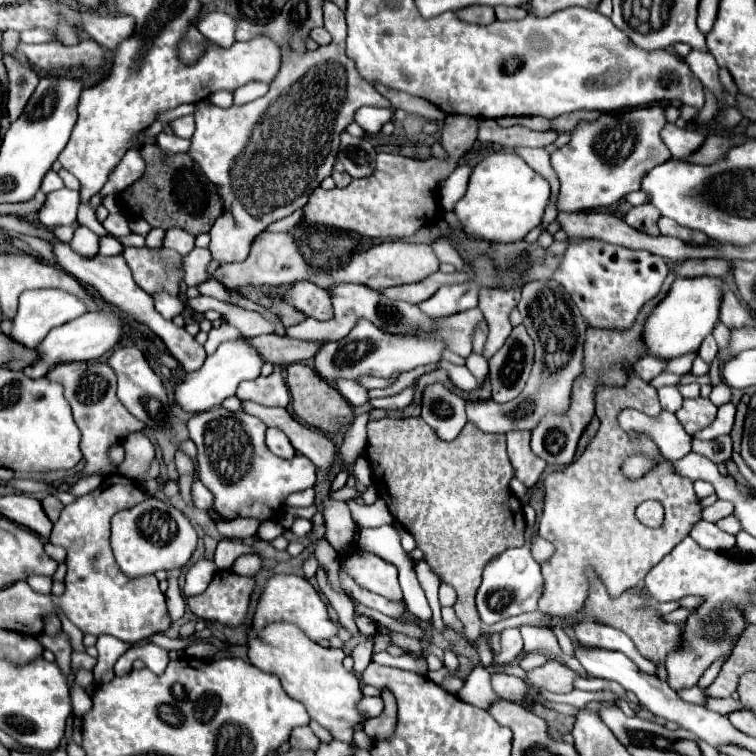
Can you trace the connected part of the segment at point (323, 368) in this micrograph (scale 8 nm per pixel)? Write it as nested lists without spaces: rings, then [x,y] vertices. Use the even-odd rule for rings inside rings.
[[[360,320],[356,328],[338,342],[326,342],[314,358],[314,370],[326,382],[336,382],[338,378],[358,380],[362,376],[390,378],[394,372],[408,372],[412,368],[432,364],[440,360],[444,350],[442,342],[428,342],[416,336],[396,336],[378,330],[372,322]]]

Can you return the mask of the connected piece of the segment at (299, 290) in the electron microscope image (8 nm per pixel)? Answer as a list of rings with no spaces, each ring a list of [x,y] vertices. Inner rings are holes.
[[[308,280],[292,282],[284,294],[284,300],[314,320],[330,320],[334,316],[330,294]]]

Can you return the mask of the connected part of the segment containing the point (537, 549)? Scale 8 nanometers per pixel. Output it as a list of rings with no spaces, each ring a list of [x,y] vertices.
[[[542,538],[532,540],[532,554],[538,562],[546,562],[546,558],[550,558],[554,554],[554,546]]]

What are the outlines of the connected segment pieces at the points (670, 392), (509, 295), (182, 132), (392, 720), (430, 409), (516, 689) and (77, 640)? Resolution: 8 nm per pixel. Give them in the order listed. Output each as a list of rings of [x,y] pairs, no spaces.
[[[666,386],[666,388],[660,388],[658,390],[658,398],[660,398],[660,404],[662,404],[662,410],[666,412],[678,412],[684,398],[682,394],[678,392],[676,386]]]
[[[484,288],[480,292],[480,310],[488,320],[490,332],[484,344],[484,356],[494,356],[502,344],[506,342],[512,326],[508,320],[510,310],[518,304],[520,292],[518,290],[500,290],[500,288]]]
[[[188,114],[188,116],[182,116],[182,118],[174,120],[172,122],[172,130],[180,138],[192,138],[192,132],[194,132],[194,116]]]
[[[386,690],[386,692],[382,692],[382,700],[384,700],[384,712],[376,718],[366,720],[366,724],[364,724],[364,732],[374,742],[388,738],[396,726],[396,700],[394,700],[394,696]]]
[[[430,384],[422,392],[422,418],[442,440],[454,440],[466,426],[464,400],[442,384]]]
[[[494,674],[492,676],[492,686],[494,686],[496,694],[502,694],[502,698],[510,700],[510,702],[522,704],[526,700],[526,696],[528,696],[528,686],[516,676]]]
[[[60,610],[57,611],[57,614],[62,623],[62,630],[64,630],[70,638],[72,650],[84,652],[83,633],[66,616],[64,616]]]

